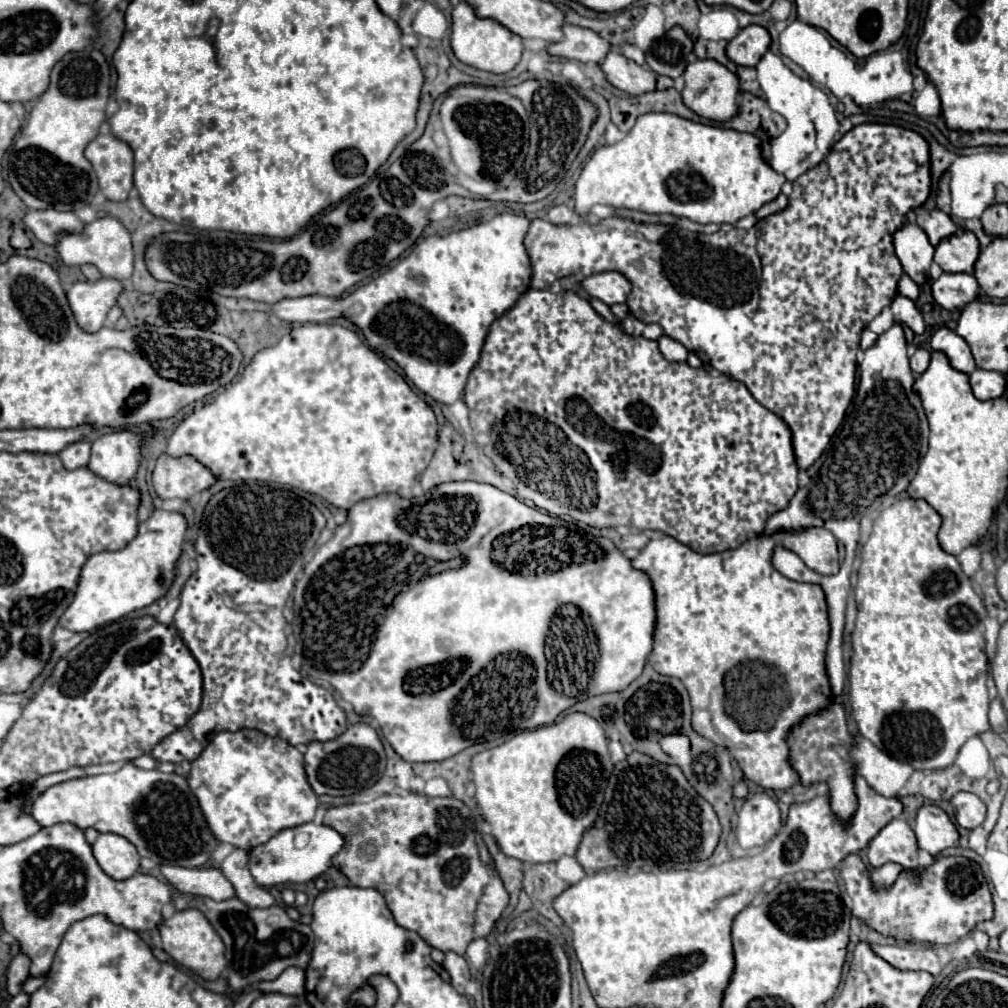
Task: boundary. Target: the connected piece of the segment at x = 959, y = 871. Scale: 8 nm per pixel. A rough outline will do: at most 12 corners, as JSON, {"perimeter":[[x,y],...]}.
{"perimeter":[[939,855],[877,889],[845,857],[843,901],[883,937],[949,945],[993,917],[981,865]]}

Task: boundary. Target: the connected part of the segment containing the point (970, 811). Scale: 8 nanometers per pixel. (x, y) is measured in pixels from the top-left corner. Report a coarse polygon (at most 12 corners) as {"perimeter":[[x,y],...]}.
{"perimeter":[[967,791],[951,799],[955,821],[975,829],[985,819],[985,803]]}

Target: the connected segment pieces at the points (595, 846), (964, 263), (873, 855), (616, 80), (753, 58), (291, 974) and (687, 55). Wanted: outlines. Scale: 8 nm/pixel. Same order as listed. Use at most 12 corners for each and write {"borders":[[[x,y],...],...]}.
{"borders":[[[633,751],[577,861],[693,863],[721,821],[677,765]],[[971,231],[939,241],[935,263],[947,273],[971,273],[979,241]],[[893,819],[869,841],[869,863],[917,865],[917,839]],[[609,51],[599,67],[613,87],[643,95],[655,89],[651,69]],[[761,25],[741,29],[725,47],[735,65],[755,67],[769,49]],[[287,969],[277,981],[259,985],[265,993],[303,995],[305,971]],[[681,27],[665,33],[649,51],[657,75],[679,77],[693,59],[693,41]]]}

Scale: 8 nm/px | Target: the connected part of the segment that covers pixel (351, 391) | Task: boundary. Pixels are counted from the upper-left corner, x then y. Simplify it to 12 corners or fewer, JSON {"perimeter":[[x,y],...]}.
{"perimeter":[[305,323],[173,431],[223,481],[339,509],[413,485],[433,409]]}

